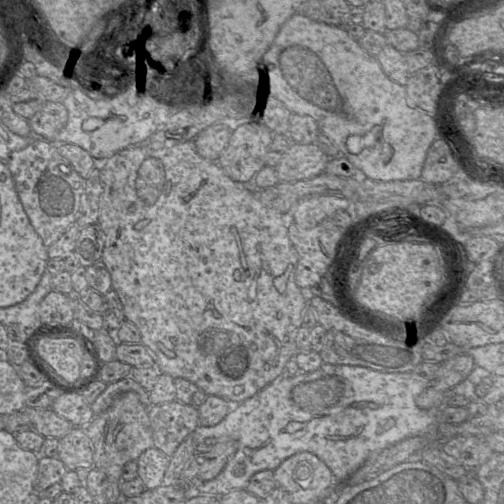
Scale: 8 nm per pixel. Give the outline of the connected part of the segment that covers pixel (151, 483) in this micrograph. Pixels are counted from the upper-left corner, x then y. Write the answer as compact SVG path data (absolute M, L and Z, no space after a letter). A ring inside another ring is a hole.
M155 447L145 450L136 460L138 477L143 481L146 489L160 487L166 482L166 472L170 457Z

